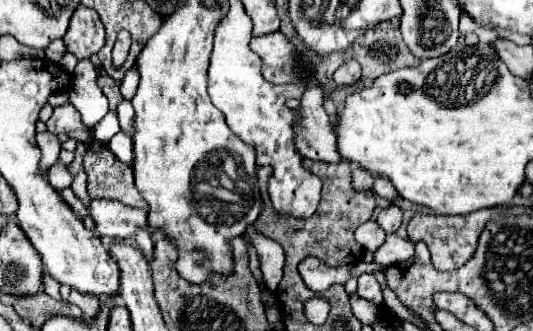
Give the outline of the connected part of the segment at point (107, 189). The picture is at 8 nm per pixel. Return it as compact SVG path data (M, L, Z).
M87 146L83 166L87 172L87 192L91 198L113 198L135 208L147 206L133 184L131 166L115 160L107 146Z

